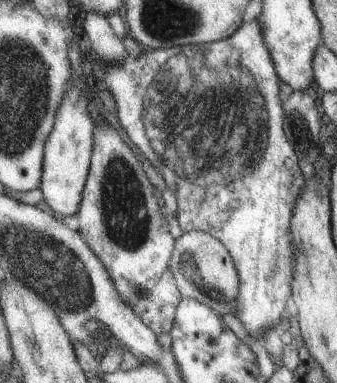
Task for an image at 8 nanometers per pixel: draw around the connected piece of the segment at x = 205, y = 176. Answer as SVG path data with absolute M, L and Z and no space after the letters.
M256 19L249 23L243 23L233 35L227 38L197 43L194 45L182 45L165 48L146 48L139 56L127 55L122 61L116 63L104 63L90 58L93 76L97 81L104 80L108 91L113 97L118 124L125 130L129 140L135 144L135 148L155 166L165 181L166 188L171 190L176 198L176 210L173 214L182 231L203 231L216 238L227 249L232 258L238 276L238 295L236 296L236 314L245 330L256 339L268 331L271 327L276 328L281 319L281 312L285 308L285 302L289 298L289 280L294 275L294 263L292 253L292 238L290 237L290 216L294 210L299 193L304 187L303 176L297 166L297 153L291 148L291 143L281 130L281 118L285 118L285 110L281 110L279 100L278 73L273 70L268 48L263 42L262 32Z

